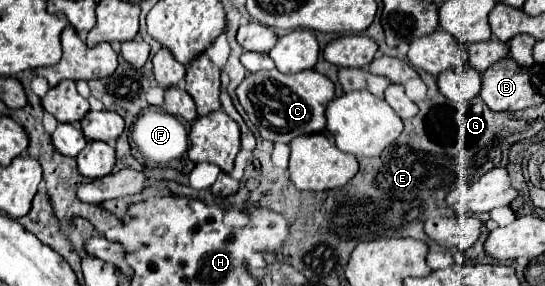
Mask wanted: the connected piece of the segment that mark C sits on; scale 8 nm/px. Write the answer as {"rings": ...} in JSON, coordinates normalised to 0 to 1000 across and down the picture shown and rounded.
{"rings":[[[481,245],[455,259],[433,308],[433,336],[455,399],[455,420],[470,441],[477,476],[495,497],[528,503],[554,469],[580,469],[598,448],[598,364],[613,343],[613,294],[580,245],[558,245],[547,259],[517,259],[514,245]]]}

